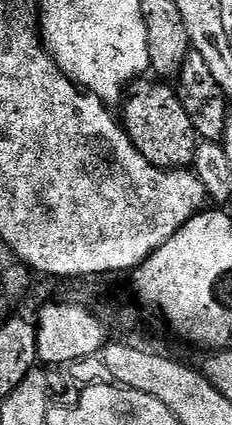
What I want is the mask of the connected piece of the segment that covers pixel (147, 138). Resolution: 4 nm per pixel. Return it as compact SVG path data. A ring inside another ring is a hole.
M147 82L136 83L122 101L123 129L136 150L149 158L153 166L168 170L190 169L195 158L197 137L193 122L189 122L189 114L185 114L185 106L179 100L178 91L172 85L170 88L167 82L143 83Z

